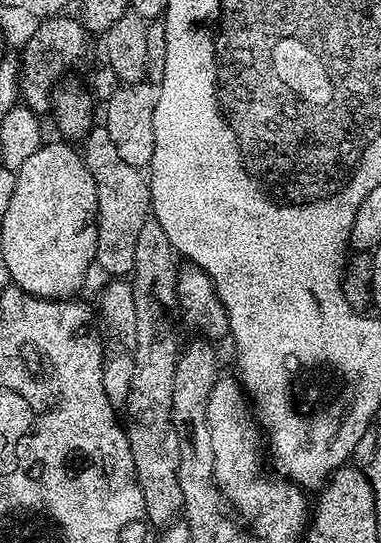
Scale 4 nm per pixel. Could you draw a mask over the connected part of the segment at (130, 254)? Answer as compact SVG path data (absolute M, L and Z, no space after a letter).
M105 127L91 129L90 134L81 142L80 152L96 183L98 234L94 260L97 268L110 273L106 275L111 278L125 278L133 274L136 263L136 238L140 235L140 227L144 227L152 213L150 182L143 170L132 167L132 163L124 163L124 159L120 159L119 153L116 152L116 143L112 143L112 135L108 135Z

